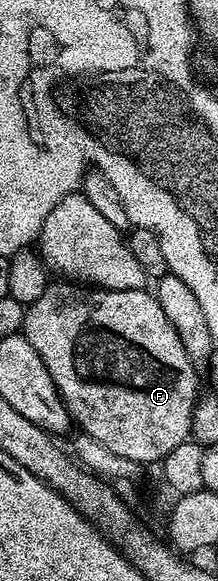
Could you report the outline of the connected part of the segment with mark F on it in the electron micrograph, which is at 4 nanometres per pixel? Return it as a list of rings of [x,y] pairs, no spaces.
[[[50,283],[39,299],[24,311],[24,338],[38,351],[54,387],[60,392],[72,415],[73,422],[98,443],[110,447],[114,455],[143,463],[163,462],[174,447],[189,440],[192,432],[192,417],[196,414],[196,403],[202,396],[200,377],[196,374],[197,362],[188,358],[178,331],[170,327],[166,311],[156,302],[151,292],[114,291],[85,287],[80,283]]]

